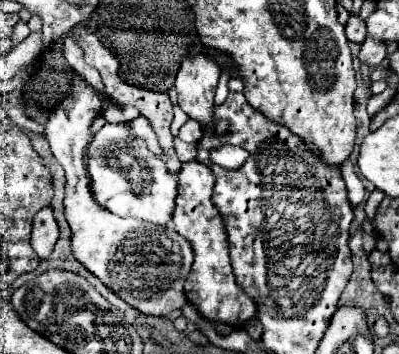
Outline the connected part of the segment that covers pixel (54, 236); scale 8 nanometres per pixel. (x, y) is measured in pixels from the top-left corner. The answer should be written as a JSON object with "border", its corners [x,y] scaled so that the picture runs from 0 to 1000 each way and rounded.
{"border":[[[118,579],[83,613],[83,658],[78,658],[78,698],[98,720],[98,732],[113,732],[128,720],[133,692],[148,675],[148,636],[133,613],[133,585]]]}

